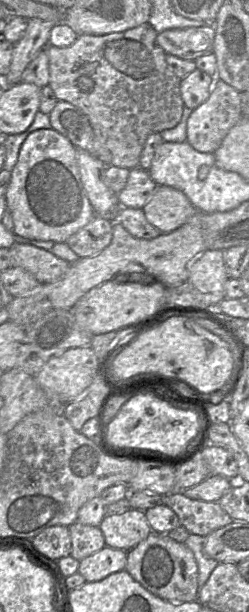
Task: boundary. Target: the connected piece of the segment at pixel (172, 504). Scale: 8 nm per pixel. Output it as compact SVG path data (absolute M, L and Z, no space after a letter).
M183 492L161 496L162 504L176 513L180 525L190 534L206 537L233 522L218 502L193 500L186 497Z

